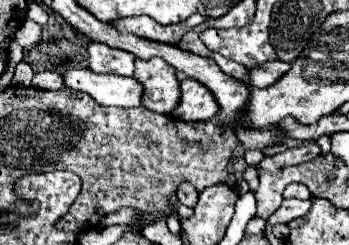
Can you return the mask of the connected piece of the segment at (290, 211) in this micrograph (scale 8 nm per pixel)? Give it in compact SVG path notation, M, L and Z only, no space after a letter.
M284 200L282 206L268 218L268 224L270 226L276 226L276 224L288 224L290 220L298 218L298 216L304 216L308 210L310 210L310 202L312 200L304 200L300 204L292 204L292 200Z

